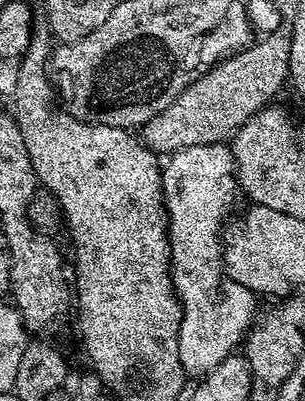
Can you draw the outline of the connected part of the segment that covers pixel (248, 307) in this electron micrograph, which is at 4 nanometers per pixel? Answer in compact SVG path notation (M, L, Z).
M203 143L173 151L162 167L162 189L164 210L168 213L168 258L172 289L180 300L182 312L178 357L185 376L203 377L214 369L214 365L218 365L218 361L233 354L243 344L258 314L257 296L227 278L222 262L222 228L229 218L228 210L236 203L236 191L238 195L231 150L224 143Z

